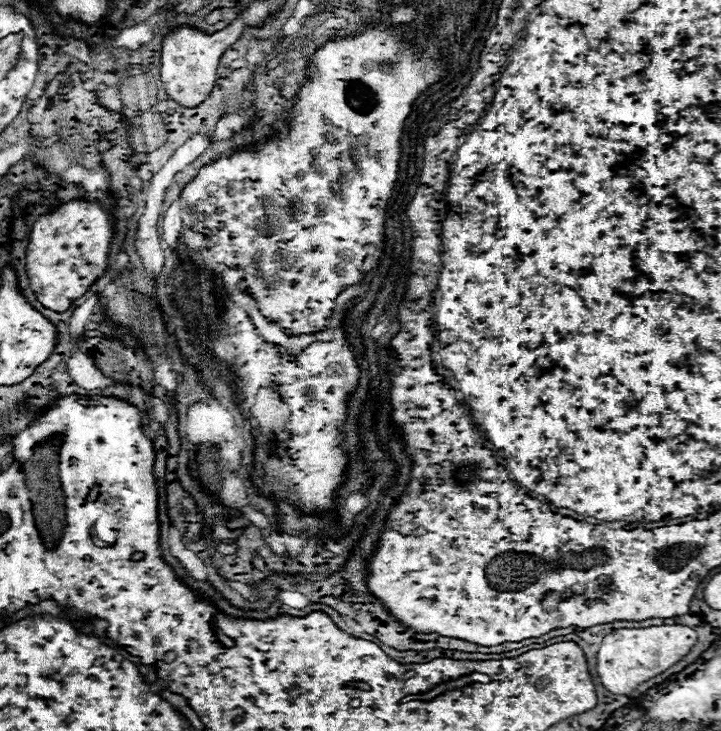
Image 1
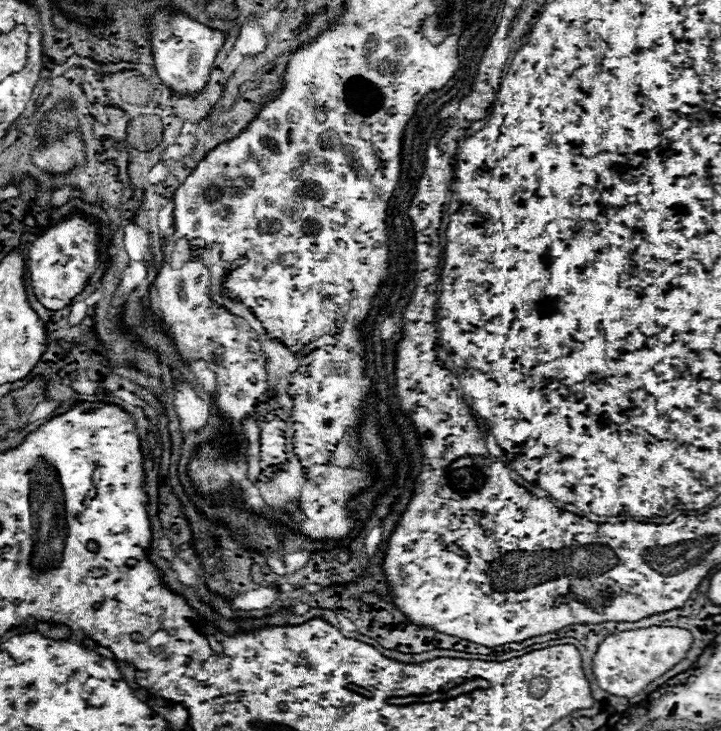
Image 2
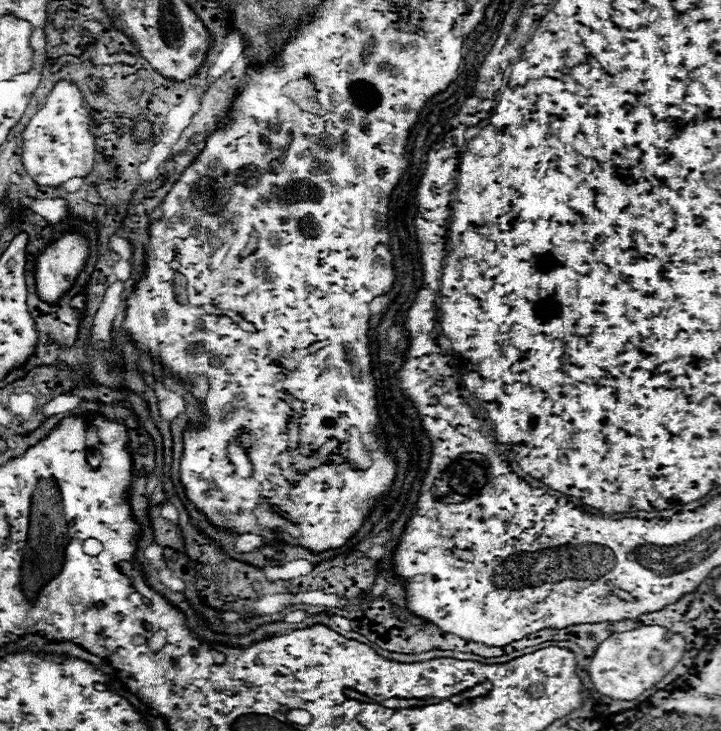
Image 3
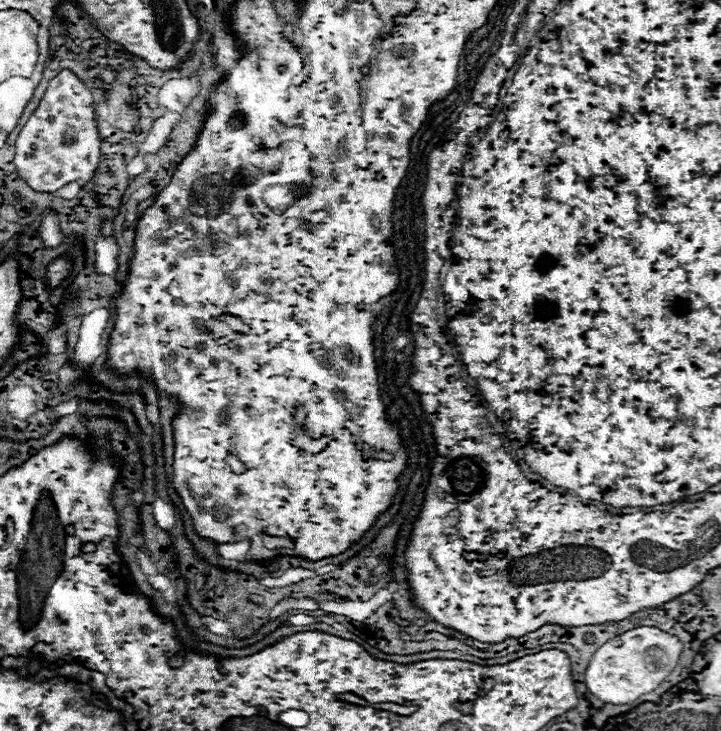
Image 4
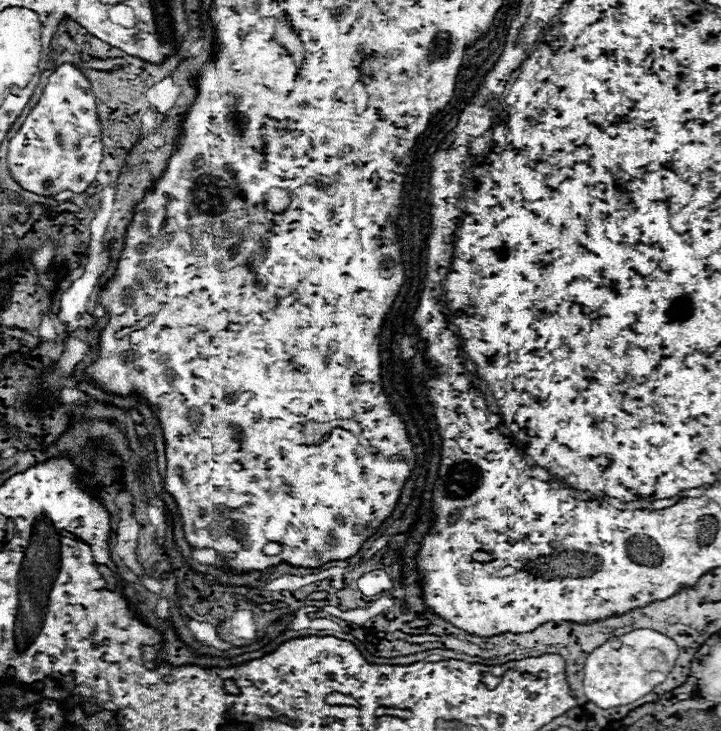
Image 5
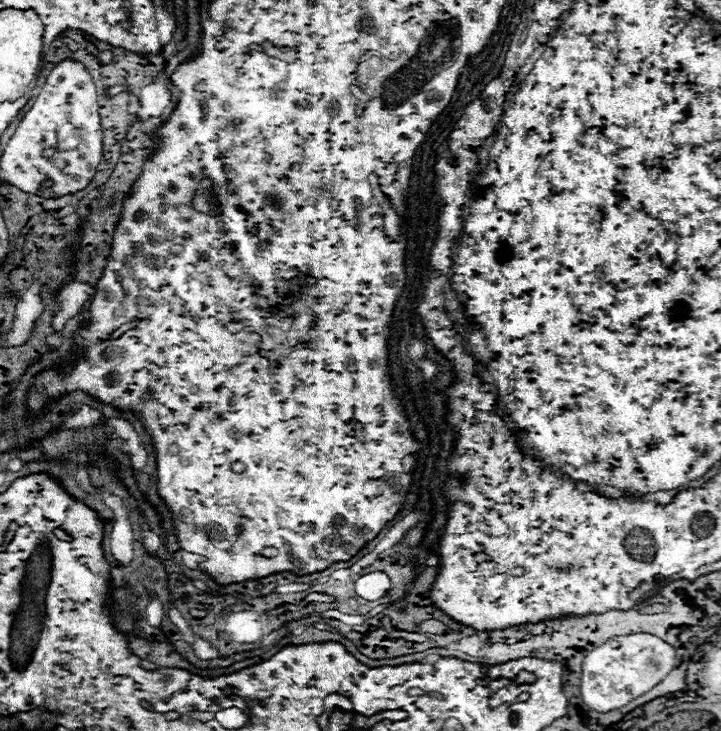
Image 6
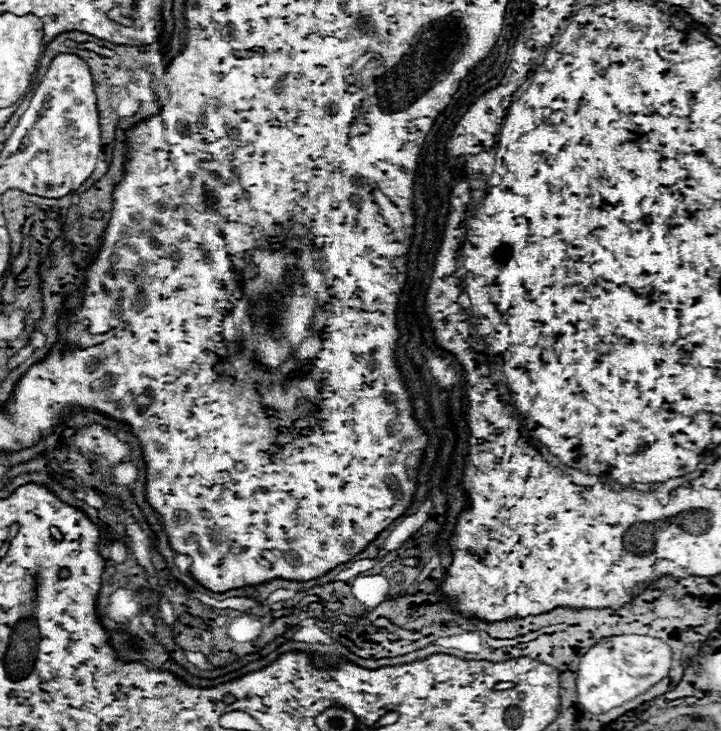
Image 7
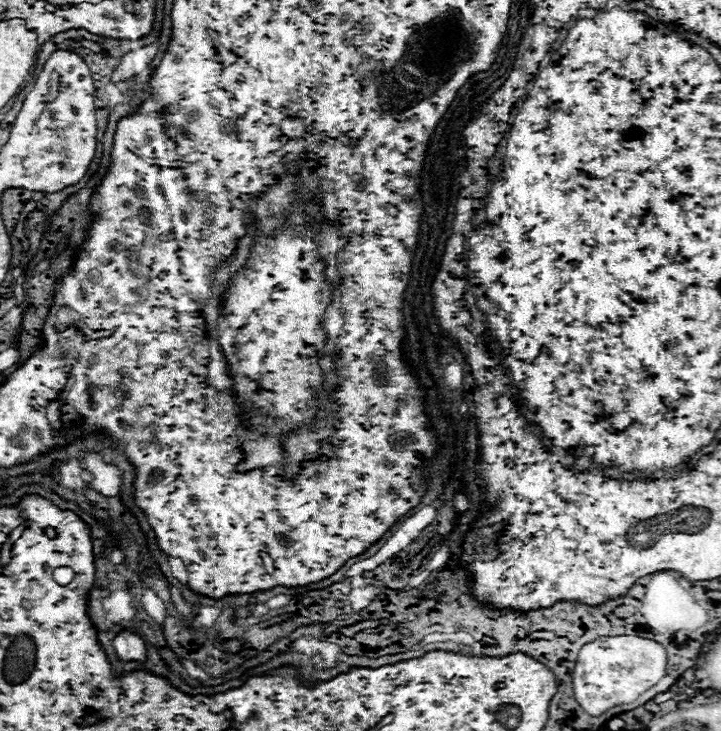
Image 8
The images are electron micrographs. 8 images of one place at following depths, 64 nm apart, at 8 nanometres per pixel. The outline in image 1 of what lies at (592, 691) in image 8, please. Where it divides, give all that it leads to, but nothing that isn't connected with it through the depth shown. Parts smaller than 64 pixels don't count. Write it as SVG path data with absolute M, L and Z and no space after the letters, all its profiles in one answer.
M682 624L650 626L648 628L620 628L602 640L596 656L596 672L600 684L618 696L632 694L642 682L662 674L678 660L682 660L694 646L694 632Z

